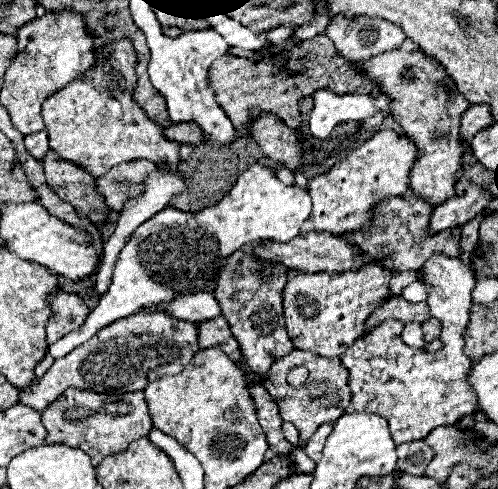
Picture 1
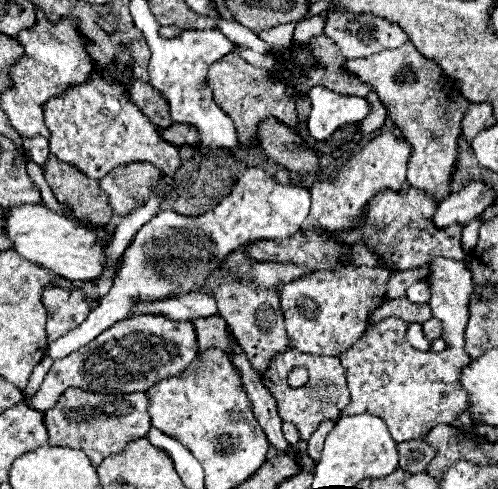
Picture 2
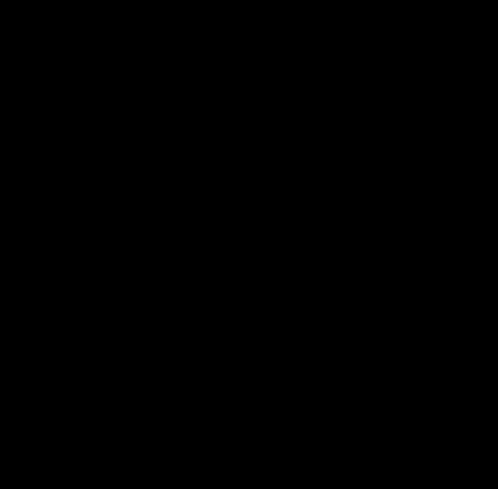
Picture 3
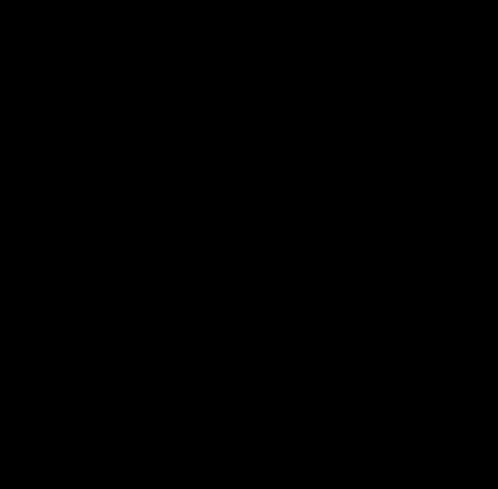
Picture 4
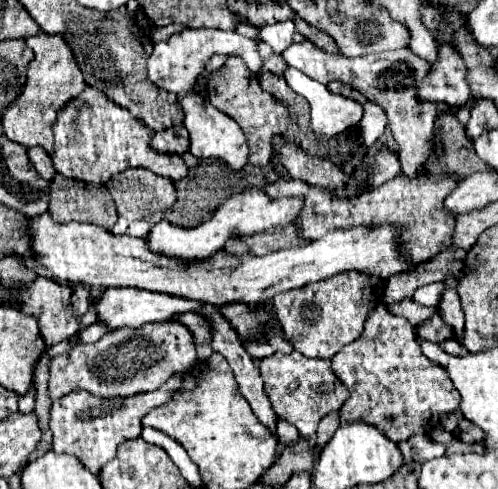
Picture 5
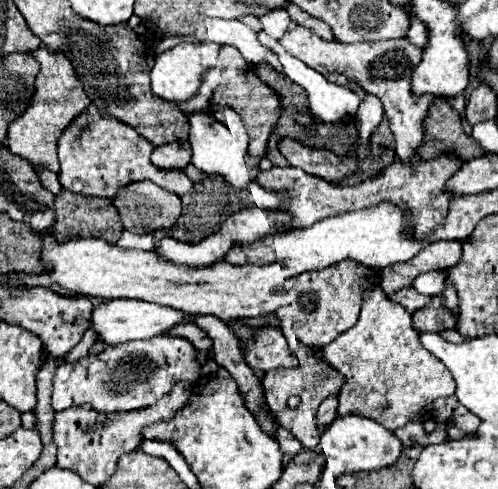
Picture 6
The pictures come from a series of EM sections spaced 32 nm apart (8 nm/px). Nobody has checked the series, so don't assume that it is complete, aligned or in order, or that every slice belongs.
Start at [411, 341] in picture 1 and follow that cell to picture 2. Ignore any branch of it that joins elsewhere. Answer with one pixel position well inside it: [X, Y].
[415, 336]

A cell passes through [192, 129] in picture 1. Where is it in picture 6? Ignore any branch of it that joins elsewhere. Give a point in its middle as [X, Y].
[175, 156]

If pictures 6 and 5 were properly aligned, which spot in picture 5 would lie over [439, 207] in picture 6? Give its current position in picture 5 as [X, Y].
[442, 219]

